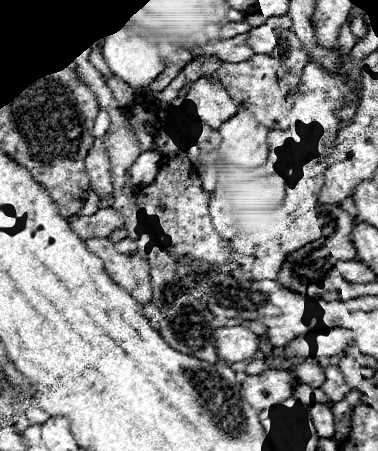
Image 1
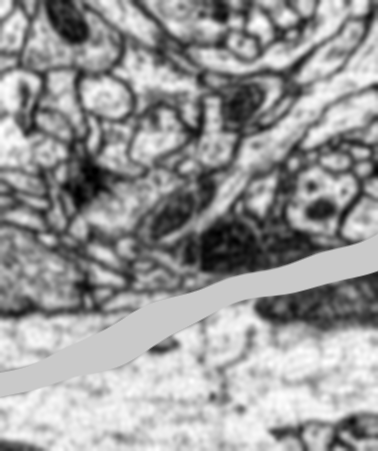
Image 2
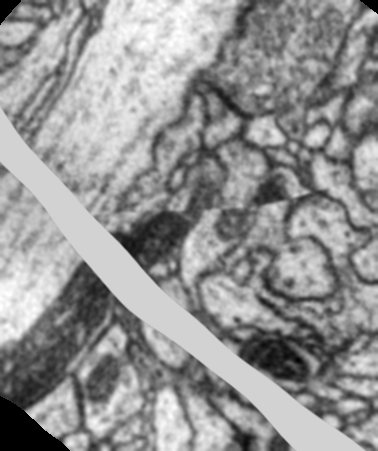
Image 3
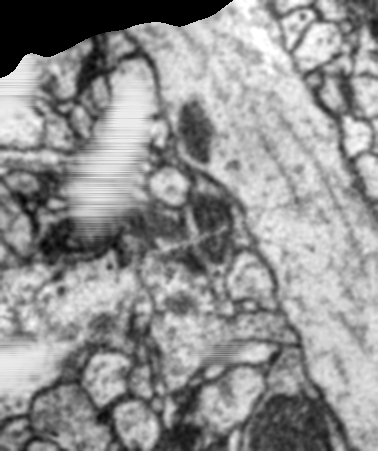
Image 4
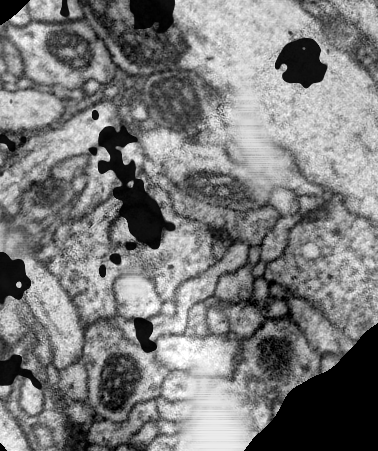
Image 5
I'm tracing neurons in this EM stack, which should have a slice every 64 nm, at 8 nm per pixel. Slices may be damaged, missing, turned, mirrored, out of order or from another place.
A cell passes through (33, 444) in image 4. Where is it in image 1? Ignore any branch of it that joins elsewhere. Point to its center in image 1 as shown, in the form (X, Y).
(283, 23)

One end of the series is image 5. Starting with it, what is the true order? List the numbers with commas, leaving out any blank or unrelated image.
5, 3, 2, 1, 4

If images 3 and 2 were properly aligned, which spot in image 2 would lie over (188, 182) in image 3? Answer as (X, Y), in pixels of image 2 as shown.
(146, 256)

